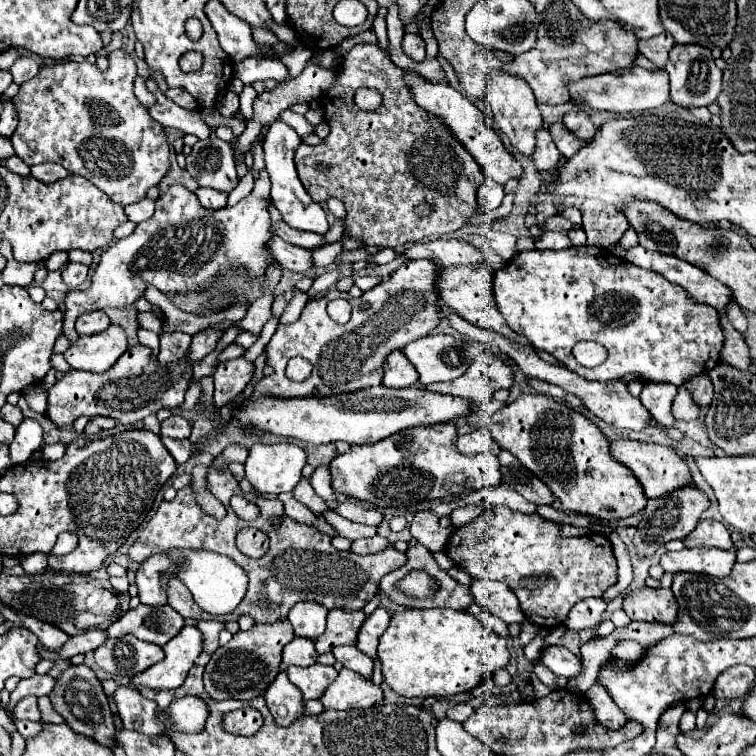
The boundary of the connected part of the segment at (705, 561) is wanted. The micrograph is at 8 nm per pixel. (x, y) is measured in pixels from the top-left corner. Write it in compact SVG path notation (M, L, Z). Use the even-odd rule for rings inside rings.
M684 548L682 552L664 552L660 566L664 572L694 572L710 574L716 578L726 578L736 562L734 552L724 552L720 548Z

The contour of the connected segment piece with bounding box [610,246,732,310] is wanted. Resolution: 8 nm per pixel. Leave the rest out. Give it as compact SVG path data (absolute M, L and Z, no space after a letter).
M612 246L610 250L614 252L614 256L620 256L622 260L626 260L626 262L630 262L630 264L636 264L636 266L640 266L640 268L644 268L644 270L658 272L658 274L662 274L666 280L680 284L682 288L686 288L686 292L688 292L692 298L696 298L696 302L706 302L706 304L714 306L716 310L724 310L724 306L726 306L726 304L730 302L730 298L732 298L732 290L730 290L730 288L724 288L724 284L720 284L718 280L714 280L712 276L708 276L708 272L696 268L694 264L688 264L686 260L678 260L676 256L664 256L664 254L660 254L660 252L650 252L650 250L642 248L642 246L638 246L638 248L634 246L634 248L628 248L628 250L626 250L626 248L620 248L620 246Z

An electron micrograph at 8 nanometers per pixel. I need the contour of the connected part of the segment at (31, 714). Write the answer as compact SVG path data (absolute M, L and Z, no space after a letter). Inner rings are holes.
M26 696L22 698L14 710L12 710L12 720L40 720L40 710L36 706L36 698L34 696Z

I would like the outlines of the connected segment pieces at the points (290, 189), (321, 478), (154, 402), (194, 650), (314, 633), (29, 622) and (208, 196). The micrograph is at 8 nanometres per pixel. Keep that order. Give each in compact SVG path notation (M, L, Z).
M274 120L270 126L268 126L268 134L264 138L264 160L266 160L266 170L270 174L270 180L272 180L272 202L274 206L282 212L282 218L284 222L290 226L290 228L296 228L296 230L304 230L304 232L316 232L316 234L326 234L330 224L328 224L328 218L326 218L326 212L324 208L314 202L308 192L304 192L304 186L302 182L298 180L298 174L296 174L296 168L294 168L294 152L300 144L300 136L288 128L284 122L280 120Z
M318 466L318 468L314 470L314 474L312 474L312 488L318 492L318 496L320 496L324 502L328 502L330 508L334 508L334 506L338 504L334 492L332 492L332 488L330 488L330 472L328 472L326 466Z
M208 328L198 334L194 334L190 350L184 358L184 362L178 364L160 364L150 358L150 348L138 344L128 348L118 362L108 368L102 374L92 372L66 372L62 378L56 380L56 384L48 390L48 410L46 416L54 422L54 426L70 426L80 416L110 416L120 424L134 424L146 418L152 412L158 412L160 408L176 408L184 402L184 394L188 388L188 378L192 374L194 362L202 360L206 354L210 354L218 340L224 336L224 330L220 328Z
M186 626L180 636L172 638L164 646L164 660L160 664L154 664L152 668L136 674L130 680L132 688L150 688L150 690L162 690L162 688L180 688L194 666L194 660L202 652L202 634L196 626Z
M304 602L304 604L296 604L288 612L288 620L298 638L318 640L318 636L326 628L326 614L328 614L328 610L320 608L320 604Z
M20 616L20 620L22 620L22 624L30 630L30 632L34 632L36 634L36 638L42 642L42 646L44 648L48 648L48 650L52 650L52 652L60 652L60 648L68 642L68 634L66 632L62 632L60 628L54 628L54 626L50 626L50 624L44 624L44 622L40 622L40 620L36 620L36 618L30 618L30 616Z
M198 188L196 190L196 196L200 200L200 204L204 208L210 208L210 210L220 210L226 206L226 196L224 192L212 192L210 188Z

